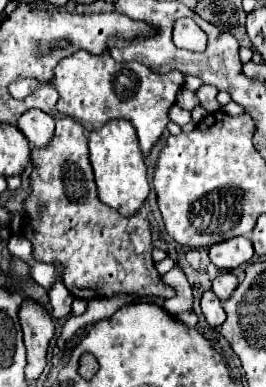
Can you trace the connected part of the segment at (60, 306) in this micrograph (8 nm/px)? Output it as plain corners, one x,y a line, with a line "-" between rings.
57,278
53,282
53,286
49,288
49,304
51,304
51,316
53,318
65,318
71,312
71,302
73,296
67,292
65,284
61,278

